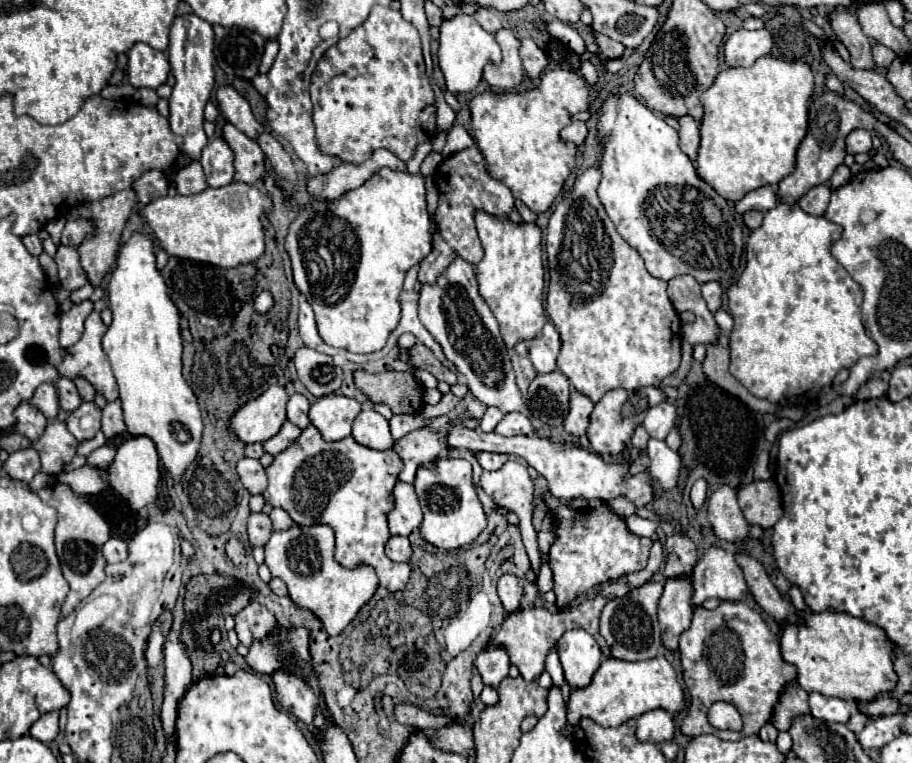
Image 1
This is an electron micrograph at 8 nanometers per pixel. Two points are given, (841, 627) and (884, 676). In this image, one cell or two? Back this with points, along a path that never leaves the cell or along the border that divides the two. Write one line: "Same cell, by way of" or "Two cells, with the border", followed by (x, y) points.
Same cell, by way of (858, 655)

